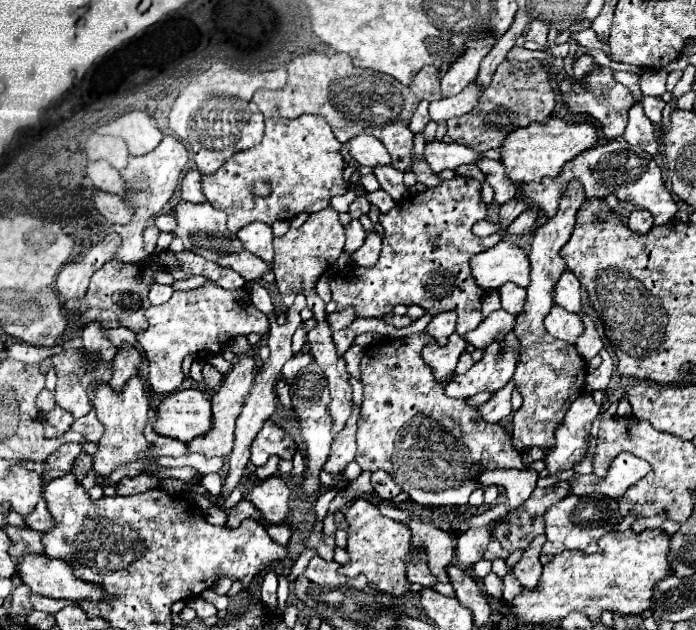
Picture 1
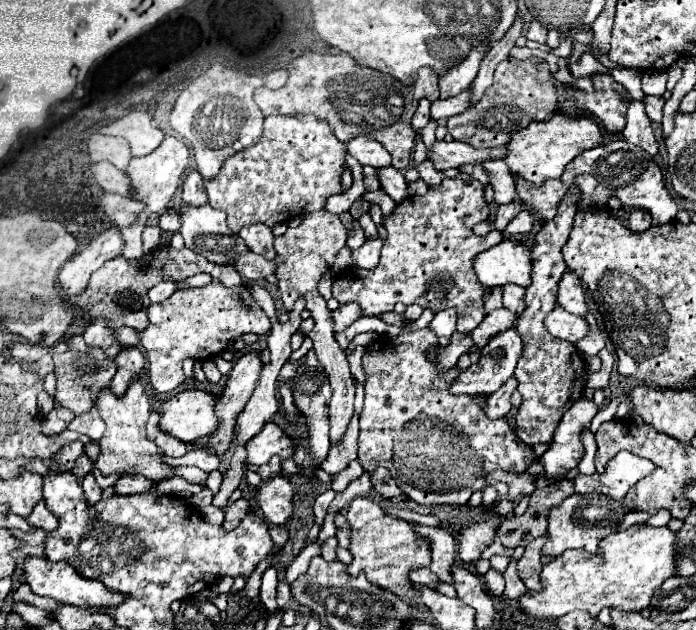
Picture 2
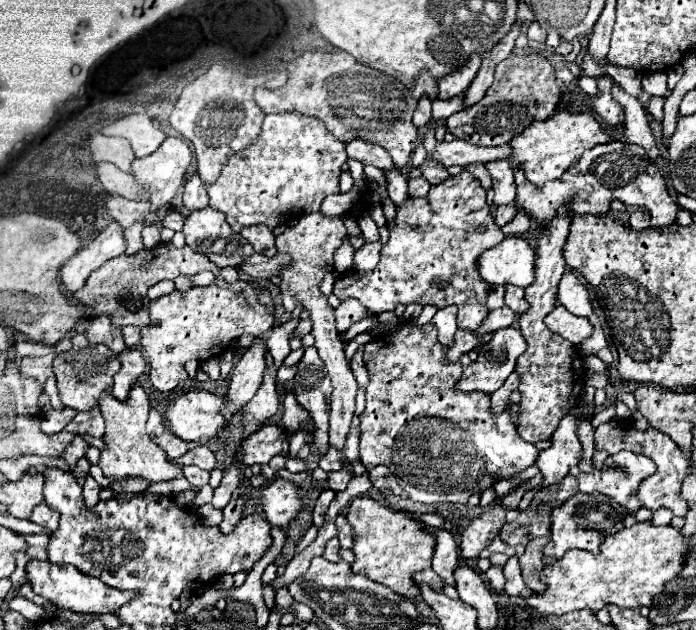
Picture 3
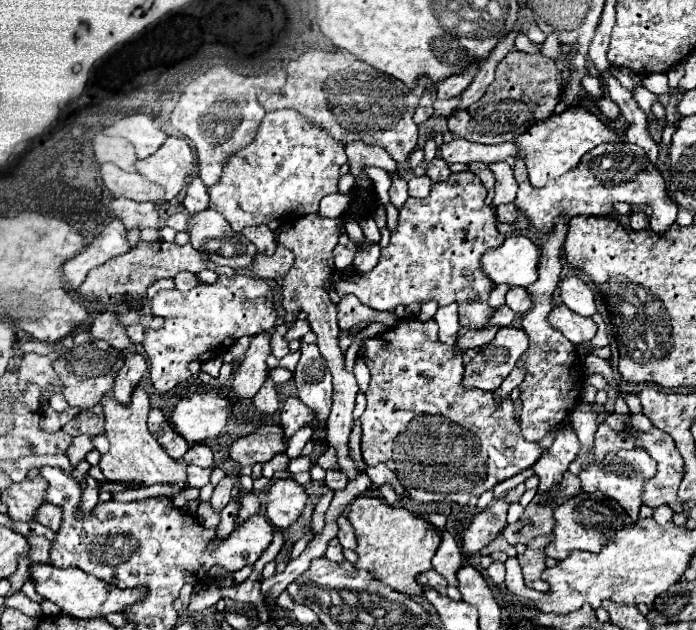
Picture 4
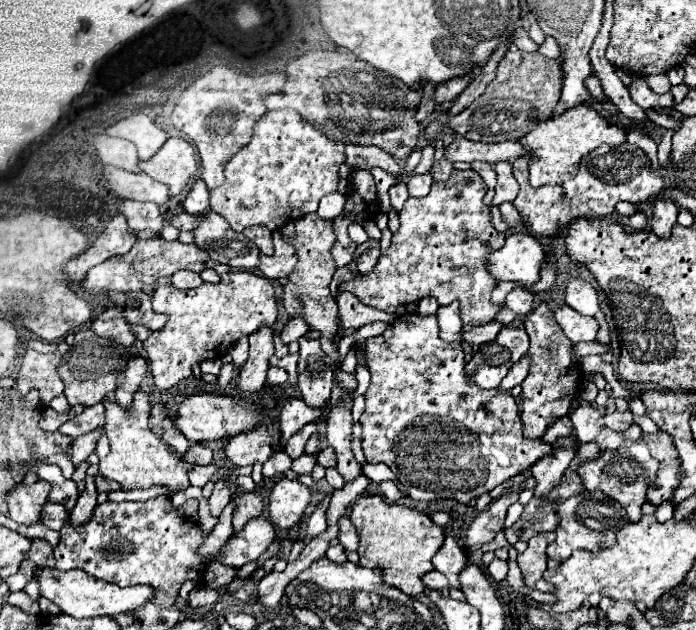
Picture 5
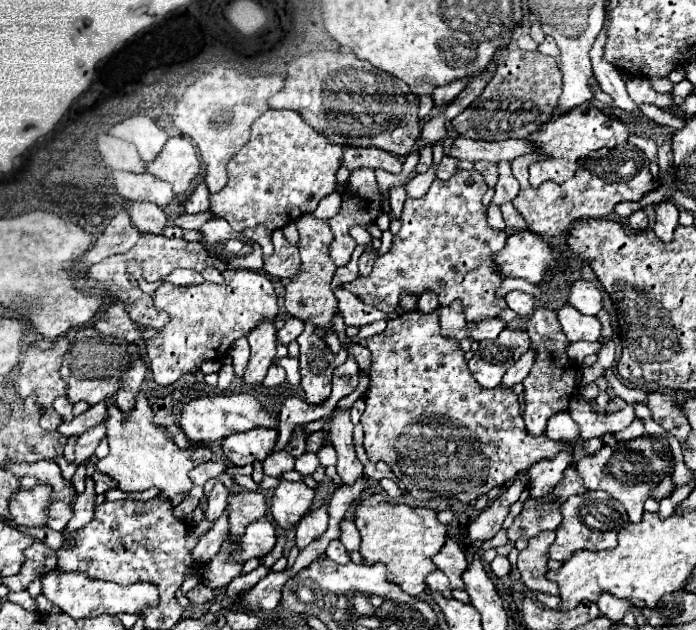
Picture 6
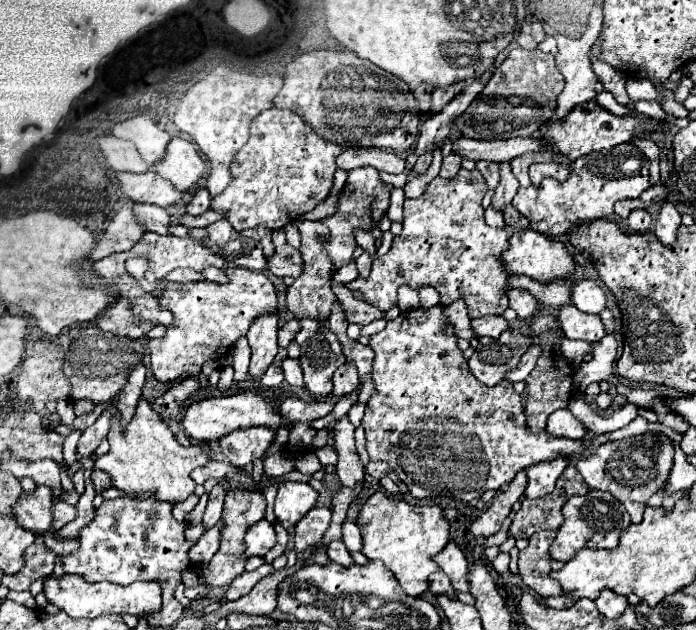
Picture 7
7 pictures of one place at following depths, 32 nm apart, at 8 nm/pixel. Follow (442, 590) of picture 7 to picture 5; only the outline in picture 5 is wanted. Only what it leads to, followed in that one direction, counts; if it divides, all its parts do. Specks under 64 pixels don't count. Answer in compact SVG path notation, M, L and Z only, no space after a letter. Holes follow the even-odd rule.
M436 570L428 572L428 576L424 576L424 586L430 588L430 590L438 590L444 596L448 596L448 590L450 590L446 576L442 572L436 572Z

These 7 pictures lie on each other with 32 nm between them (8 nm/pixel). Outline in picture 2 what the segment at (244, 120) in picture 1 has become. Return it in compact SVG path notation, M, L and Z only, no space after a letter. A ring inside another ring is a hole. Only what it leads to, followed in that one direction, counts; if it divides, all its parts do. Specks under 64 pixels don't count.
M212 64L202 76L192 80L182 90L170 114L170 126L178 136L190 140L198 172L204 180L212 180L212 176L218 176L222 164L230 156L260 140L264 114L252 98L254 90L260 86L276 90L282 88L286 80L288 72L284 68L252 76L226 68L222 64Z

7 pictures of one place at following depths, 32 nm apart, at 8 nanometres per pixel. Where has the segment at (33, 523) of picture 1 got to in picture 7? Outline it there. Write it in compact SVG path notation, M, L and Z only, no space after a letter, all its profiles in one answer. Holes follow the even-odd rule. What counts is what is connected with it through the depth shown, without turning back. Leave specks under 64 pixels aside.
M56 502L52 514L54 514L54 524L52 524L52 528L58 530L58 528L62 528L66 522L72 522L72 520L76 518L76 506L70 506L70 504L66 504L66 502Z

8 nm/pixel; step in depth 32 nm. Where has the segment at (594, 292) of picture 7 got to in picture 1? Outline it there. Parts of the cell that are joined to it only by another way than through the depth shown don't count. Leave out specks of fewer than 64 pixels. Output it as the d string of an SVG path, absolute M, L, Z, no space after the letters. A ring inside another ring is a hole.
M566 270L560 276L556 290L554 290L554 302L566 308L568 312L582 314L582 288L580 288L578 278L570 270Z

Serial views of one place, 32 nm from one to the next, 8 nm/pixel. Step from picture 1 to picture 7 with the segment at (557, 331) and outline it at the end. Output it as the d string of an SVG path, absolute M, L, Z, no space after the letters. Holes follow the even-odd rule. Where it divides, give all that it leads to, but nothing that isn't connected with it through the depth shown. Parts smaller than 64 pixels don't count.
M572 304L560 308L558 320L560 320L560 324L562 324L568 338L594 342L594 340L602 340L606 336L606 326L604 326L604 322L598 314L580 312Z

